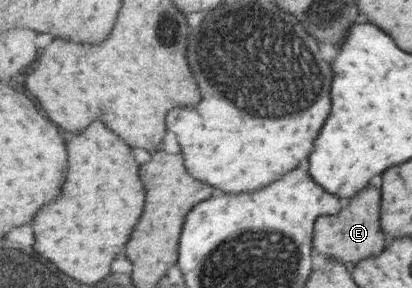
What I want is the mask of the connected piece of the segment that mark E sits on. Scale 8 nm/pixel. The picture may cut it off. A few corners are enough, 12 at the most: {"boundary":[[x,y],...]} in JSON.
{"boundary":[[370,186],[315,224],[315,250],[350,269],[388,245]]}

